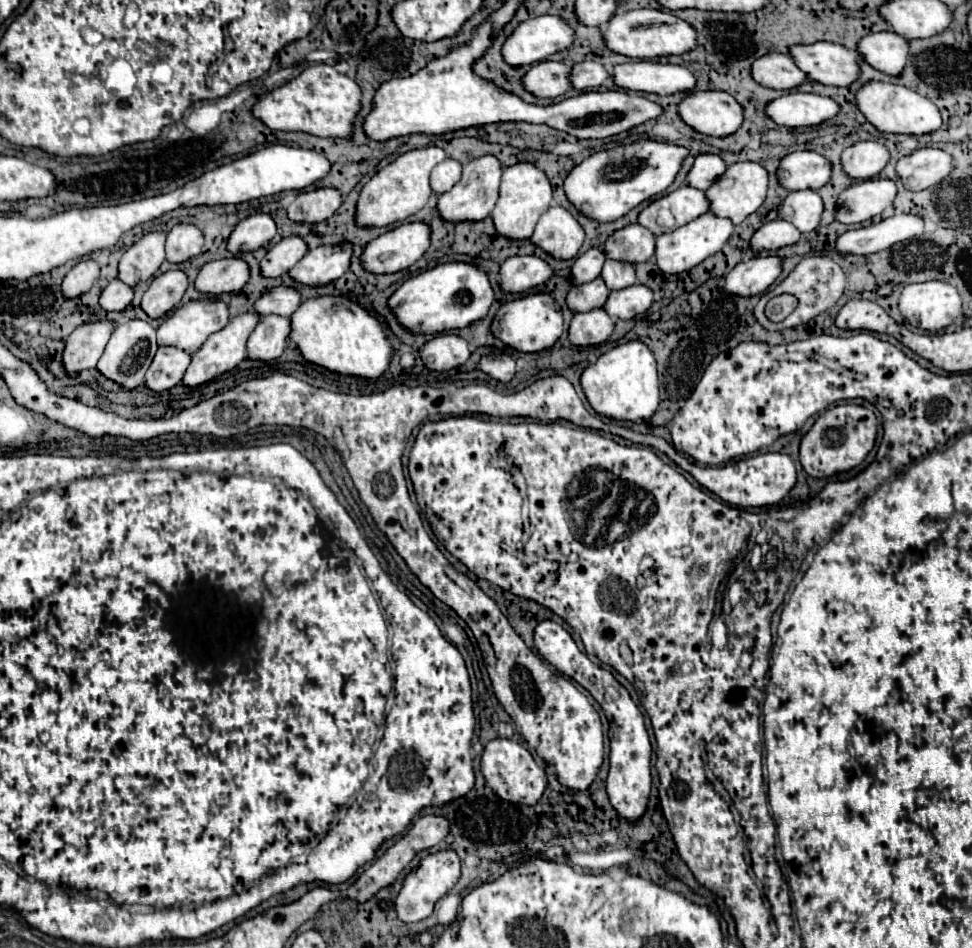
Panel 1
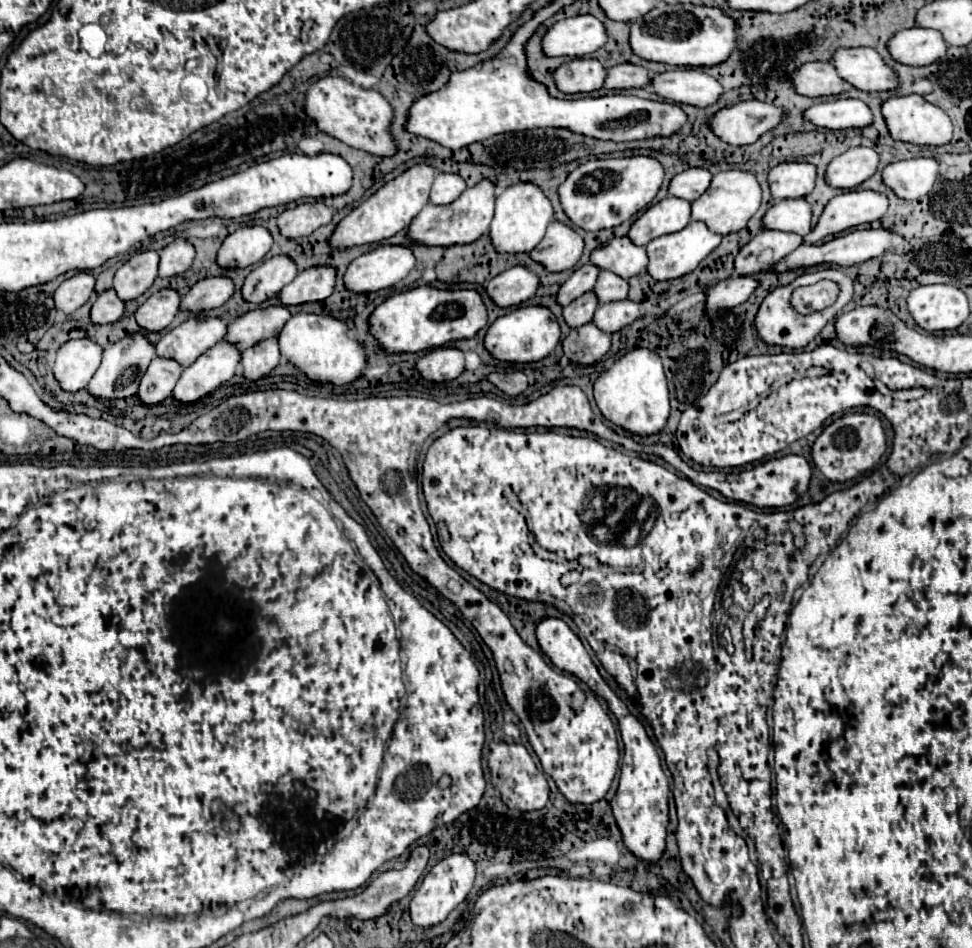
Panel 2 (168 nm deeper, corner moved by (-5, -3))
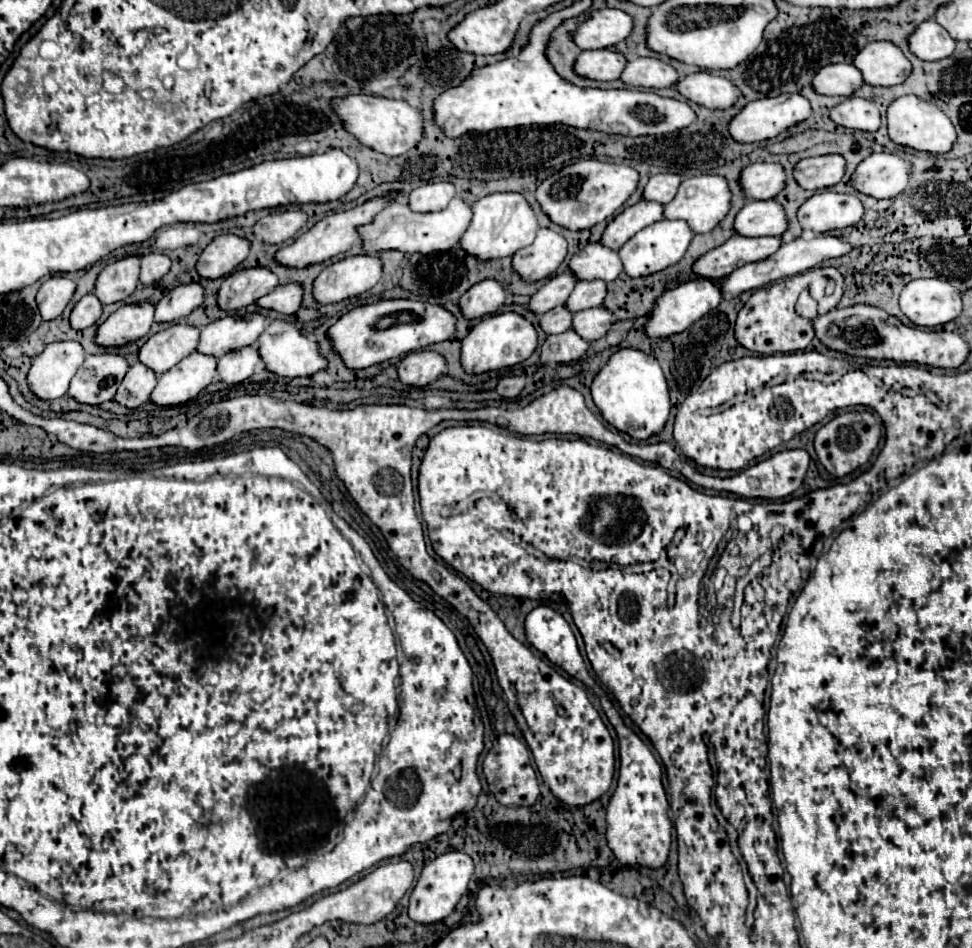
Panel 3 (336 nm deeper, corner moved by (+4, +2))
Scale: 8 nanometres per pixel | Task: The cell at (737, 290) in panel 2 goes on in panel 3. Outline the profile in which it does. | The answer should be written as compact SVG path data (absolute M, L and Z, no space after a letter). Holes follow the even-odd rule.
M695 276L695 278L689 278L689 280L683 280L679 282L675 288L671 288L669 292L665 292L665 296L661 296L651 312L651 318L647 322L647 334L649 336L673 336L673 334L679 334L683 330L687 330L695 320L699 320L701 316L705 316L709 310L717 308L723 300L723 292L721 292L721 286L715 284L713 280L709 278L701 278L701 276Z

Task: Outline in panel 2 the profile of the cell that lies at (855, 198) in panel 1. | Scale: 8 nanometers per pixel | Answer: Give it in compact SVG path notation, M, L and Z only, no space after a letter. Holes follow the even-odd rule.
M846 191L826 203L806 241L816 243L826 235L838 235L852 227L878 221L884 217L886 209L888 199L876 191Z

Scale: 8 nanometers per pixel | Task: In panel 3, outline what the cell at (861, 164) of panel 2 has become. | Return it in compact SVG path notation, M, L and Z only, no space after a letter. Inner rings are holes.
M841 154L805 158L795 166L795 180L805 190L821 190L841 182L847 160Z

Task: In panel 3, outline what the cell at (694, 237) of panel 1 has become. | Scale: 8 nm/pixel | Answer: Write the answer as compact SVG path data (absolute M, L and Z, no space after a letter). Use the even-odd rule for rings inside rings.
M661 220L657 224L643 228L619 250L621 260L625 264L625 272L631 278L641 278L641 276L661 272L669 266L675 266L685 256L689 244L693 242L693 236L695 236L695 232L689 228L689 224L685 220Z

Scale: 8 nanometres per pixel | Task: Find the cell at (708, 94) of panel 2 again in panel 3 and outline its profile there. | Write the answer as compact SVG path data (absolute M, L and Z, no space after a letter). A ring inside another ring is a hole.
M699 70L695 74L687 74L681 76L675 82L675 90L701 106L707 108L729 108L735 104L739 92L737 88L733 88L733 84L729 84L729 80L715 76L707 70Z

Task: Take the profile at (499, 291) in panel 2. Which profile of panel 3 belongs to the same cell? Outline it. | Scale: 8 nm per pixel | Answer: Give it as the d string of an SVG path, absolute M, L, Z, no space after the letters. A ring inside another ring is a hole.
M481 280L461 296L459 306L467 318L479 318L479 316L495 314L497 308L505 304L505 298L507 298L507 290L503 282Z

